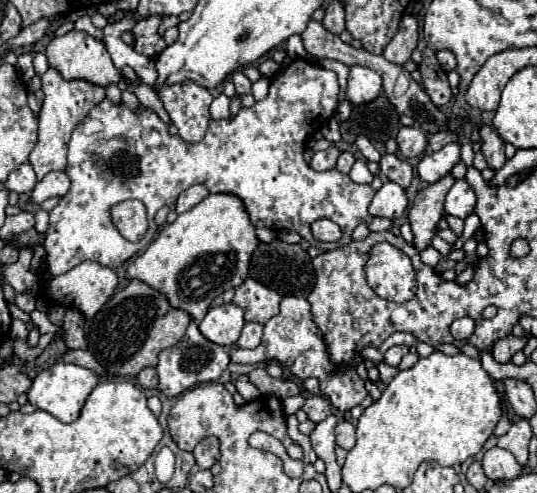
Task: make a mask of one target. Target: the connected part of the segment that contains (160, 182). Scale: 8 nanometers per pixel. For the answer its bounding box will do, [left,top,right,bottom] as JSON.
[44,59,375,279]

